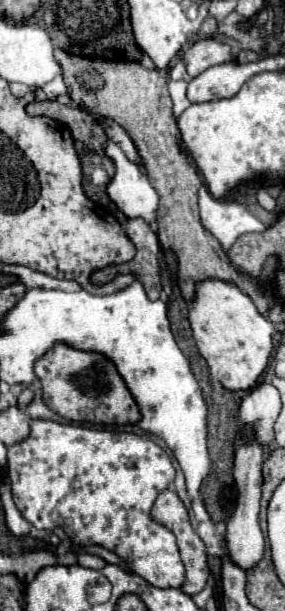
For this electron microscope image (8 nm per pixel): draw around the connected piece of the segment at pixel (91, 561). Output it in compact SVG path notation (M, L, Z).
M80 553L80 555L78 555L78 563L80 563L82 567L88 567L88 569L102 569L102 567L106 565L104 559L100 559L100 557L96 557L96 555L90 555L90 553Z

